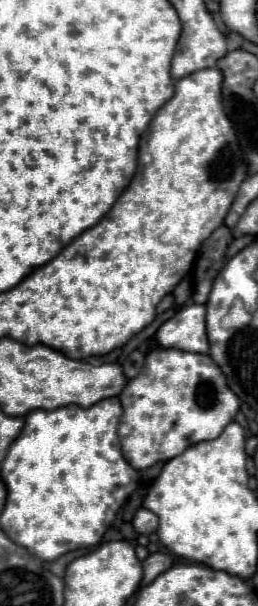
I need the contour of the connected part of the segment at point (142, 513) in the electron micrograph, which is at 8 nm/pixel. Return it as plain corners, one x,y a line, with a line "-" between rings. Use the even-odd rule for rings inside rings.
139,508
135,512
135,518
133,518
133,526
139,534
153,534
157,530
157,516
147,510
147,508

